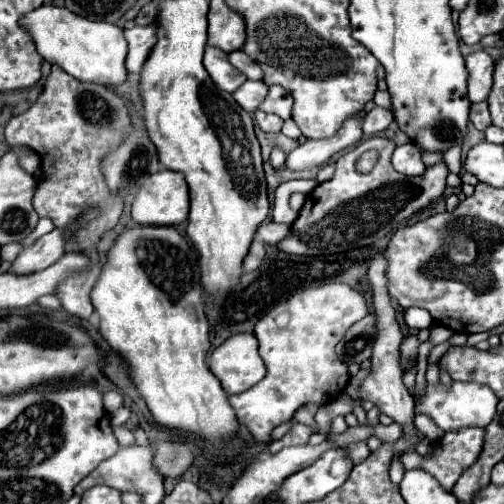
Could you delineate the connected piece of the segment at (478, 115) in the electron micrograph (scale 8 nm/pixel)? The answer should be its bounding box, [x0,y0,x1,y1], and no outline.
[470,103,492,131]

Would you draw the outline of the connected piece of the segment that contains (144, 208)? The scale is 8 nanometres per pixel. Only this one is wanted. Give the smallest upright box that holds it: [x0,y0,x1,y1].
[132,171,190,225]

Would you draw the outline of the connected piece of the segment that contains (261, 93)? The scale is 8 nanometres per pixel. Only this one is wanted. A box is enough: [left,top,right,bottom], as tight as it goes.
[234,81,268,113]

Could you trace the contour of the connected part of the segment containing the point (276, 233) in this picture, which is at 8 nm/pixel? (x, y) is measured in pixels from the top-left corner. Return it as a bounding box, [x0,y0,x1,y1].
[256,221,292,245]

